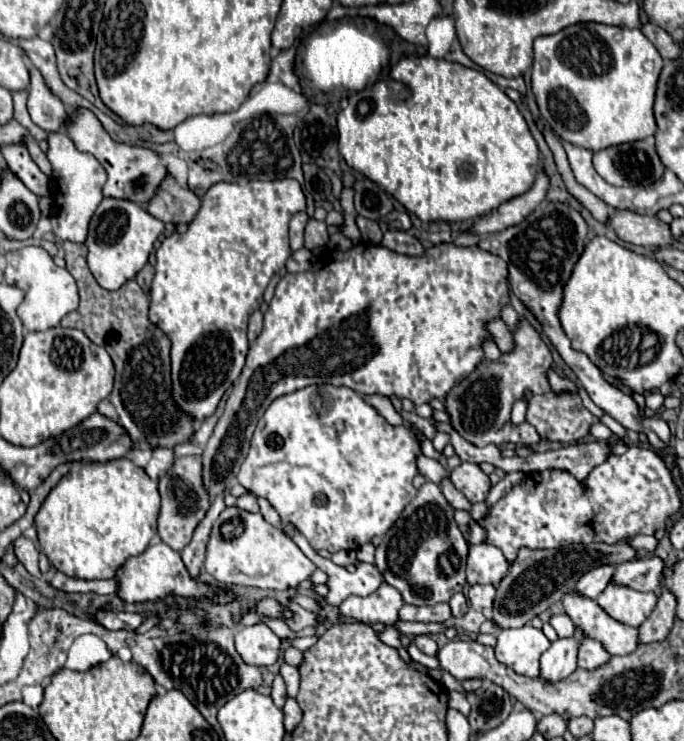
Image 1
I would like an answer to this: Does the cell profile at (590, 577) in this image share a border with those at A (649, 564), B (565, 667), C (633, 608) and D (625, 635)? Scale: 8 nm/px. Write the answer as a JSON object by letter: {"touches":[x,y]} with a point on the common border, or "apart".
{"A":{"touches":[613,574]},"B":"apart","C":{"touches":[603,590]},"D":{"touches":[584,595]}}

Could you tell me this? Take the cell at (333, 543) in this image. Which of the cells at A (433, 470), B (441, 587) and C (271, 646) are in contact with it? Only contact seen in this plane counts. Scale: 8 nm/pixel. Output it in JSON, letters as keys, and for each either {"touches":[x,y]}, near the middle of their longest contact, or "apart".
{"A":{"touches":[415,462]},"B":{"touches":[400,514]},"C":"apart"}

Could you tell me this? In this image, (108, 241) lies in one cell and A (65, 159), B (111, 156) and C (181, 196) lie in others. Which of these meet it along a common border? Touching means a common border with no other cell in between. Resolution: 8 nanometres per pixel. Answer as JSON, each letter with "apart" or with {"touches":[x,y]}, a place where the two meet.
{"A":{"touches":[90,219]},"B":{"touches":[126,200]},"C":{"touches":[154,216]}}

